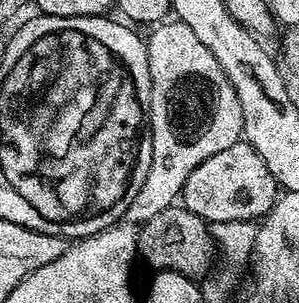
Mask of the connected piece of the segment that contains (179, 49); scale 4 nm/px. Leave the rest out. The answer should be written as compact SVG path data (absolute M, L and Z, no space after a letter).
M164 20L146 35L147 59L151 100L149 103L149 129L151 131L151 159L149 176L133 196L125 218L128 223L142 224L153 220L157 212L180 201L189 172L209 156L225 152L234 142L243 138L241 104L229 76L221 72L213 52L197 40L189 24L178 20Z

